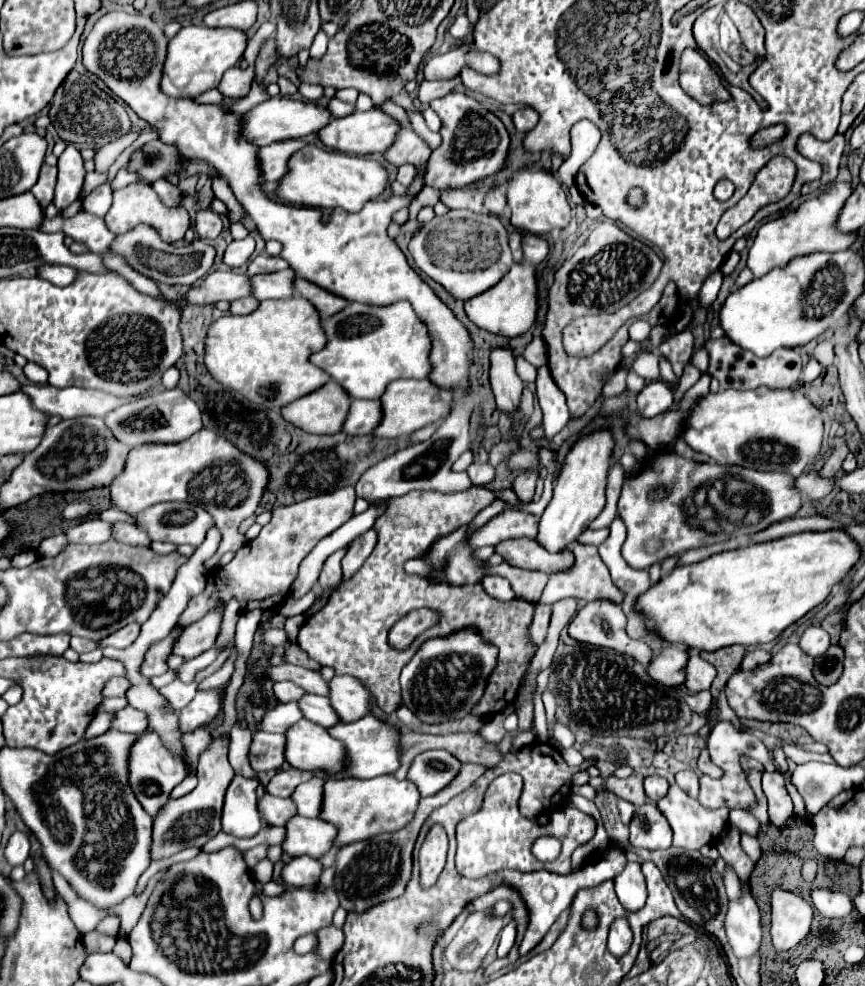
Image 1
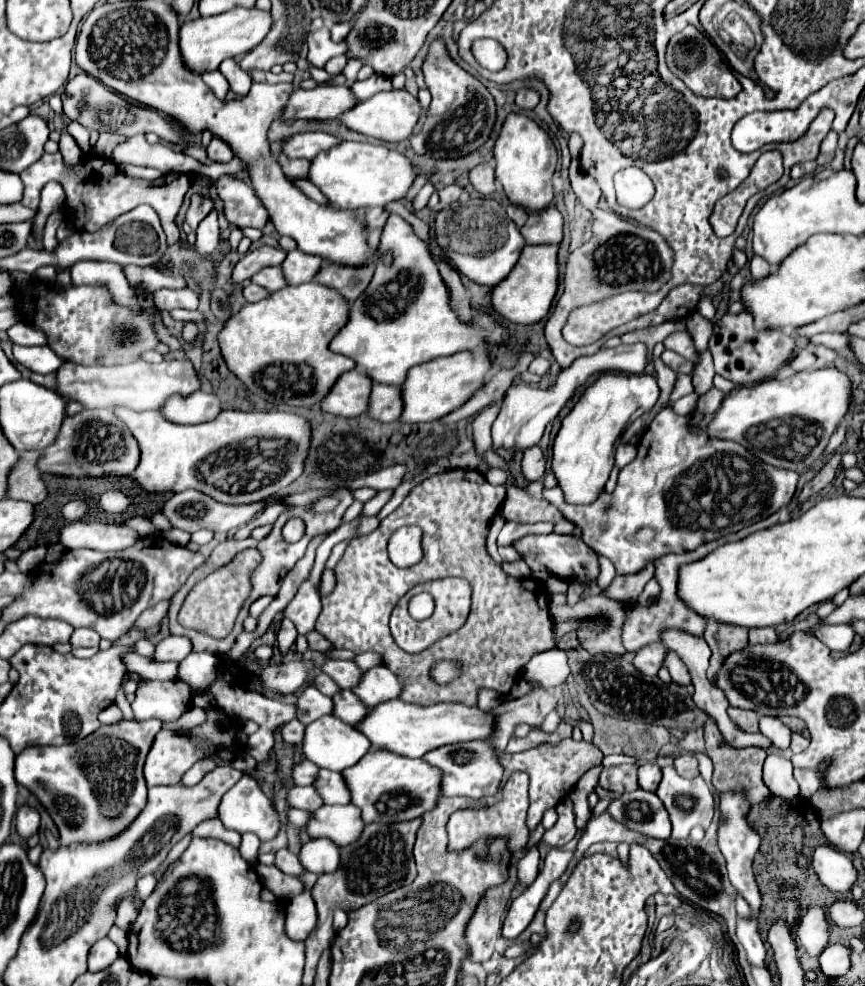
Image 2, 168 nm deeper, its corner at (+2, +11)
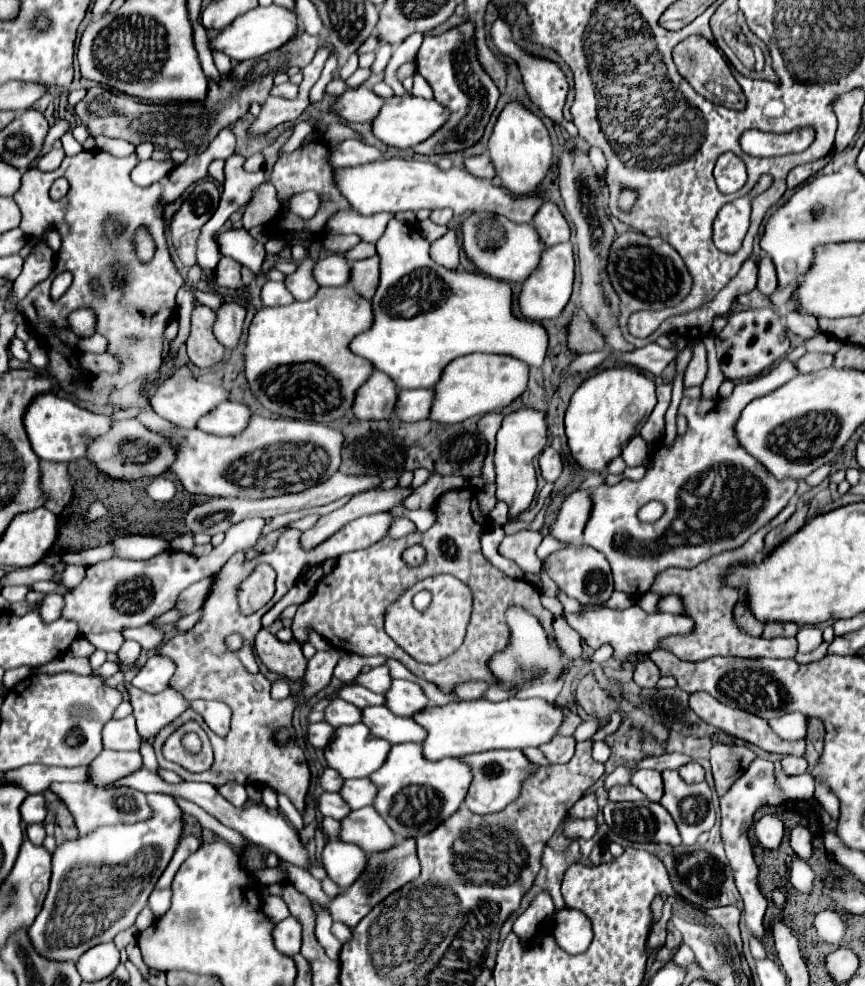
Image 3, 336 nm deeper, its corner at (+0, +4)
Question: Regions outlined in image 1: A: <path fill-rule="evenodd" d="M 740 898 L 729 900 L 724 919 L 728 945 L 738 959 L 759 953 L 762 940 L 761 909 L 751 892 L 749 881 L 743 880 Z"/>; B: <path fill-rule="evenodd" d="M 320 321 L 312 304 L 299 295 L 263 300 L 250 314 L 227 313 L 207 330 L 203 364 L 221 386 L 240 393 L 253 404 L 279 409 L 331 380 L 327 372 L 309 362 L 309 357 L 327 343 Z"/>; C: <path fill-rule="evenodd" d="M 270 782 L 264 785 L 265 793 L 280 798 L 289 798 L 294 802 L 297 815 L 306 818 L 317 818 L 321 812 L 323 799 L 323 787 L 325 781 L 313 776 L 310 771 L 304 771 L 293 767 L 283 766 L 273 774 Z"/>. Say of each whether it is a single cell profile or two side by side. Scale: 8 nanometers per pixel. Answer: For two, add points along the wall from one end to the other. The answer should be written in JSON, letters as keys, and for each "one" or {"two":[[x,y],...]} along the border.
{"A":"one","B":"one","C":{"two":[[314,776],[302,782],[290,794],[291,796]]}}

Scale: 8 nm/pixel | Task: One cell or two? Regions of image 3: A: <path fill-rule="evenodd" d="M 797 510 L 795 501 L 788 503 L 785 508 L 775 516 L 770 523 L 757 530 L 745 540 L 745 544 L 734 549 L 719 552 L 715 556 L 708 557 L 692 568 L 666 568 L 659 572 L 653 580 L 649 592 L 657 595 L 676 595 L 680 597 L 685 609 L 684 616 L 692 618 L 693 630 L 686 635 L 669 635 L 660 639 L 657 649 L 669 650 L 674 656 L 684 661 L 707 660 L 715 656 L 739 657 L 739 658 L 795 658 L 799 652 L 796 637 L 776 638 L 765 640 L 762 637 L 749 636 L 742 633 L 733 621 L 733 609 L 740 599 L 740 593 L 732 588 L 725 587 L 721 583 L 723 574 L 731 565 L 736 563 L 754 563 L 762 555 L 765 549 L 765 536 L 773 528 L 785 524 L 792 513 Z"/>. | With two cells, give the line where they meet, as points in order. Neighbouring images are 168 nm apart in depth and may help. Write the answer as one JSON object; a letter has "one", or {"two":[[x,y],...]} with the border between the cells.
{"A":"one"}

